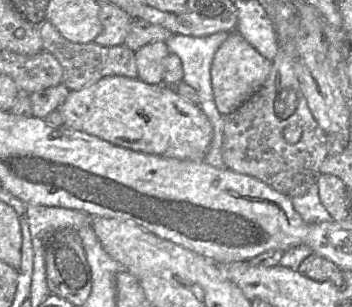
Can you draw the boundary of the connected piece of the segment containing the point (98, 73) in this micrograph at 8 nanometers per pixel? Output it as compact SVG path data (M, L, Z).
M46 19L38 28L42 39L42 50L48 51L56 57L63 70L62 84L70 91L89 87L108 76L138 78L135 52L124 45L108 47L94 41L88 43L71 42L63 37L57 28Z

